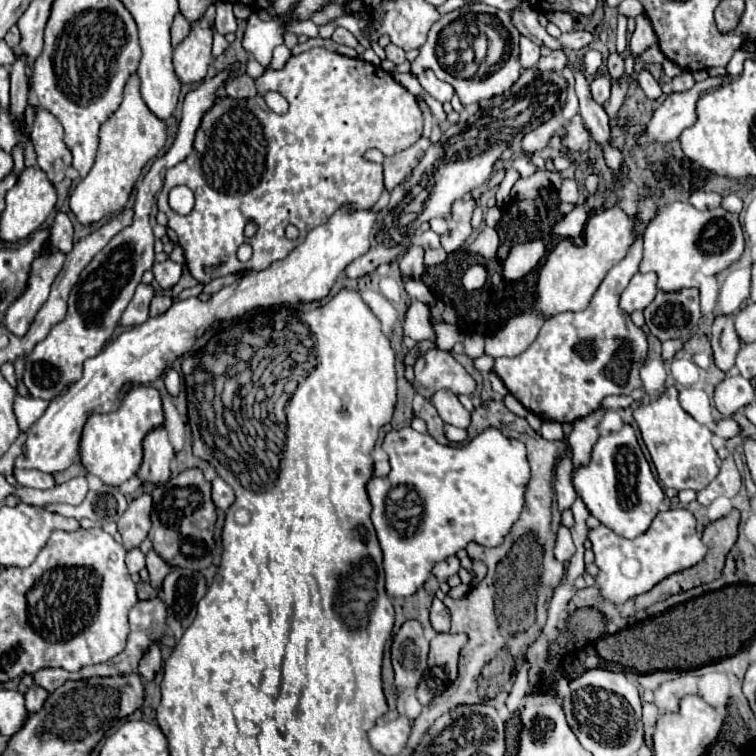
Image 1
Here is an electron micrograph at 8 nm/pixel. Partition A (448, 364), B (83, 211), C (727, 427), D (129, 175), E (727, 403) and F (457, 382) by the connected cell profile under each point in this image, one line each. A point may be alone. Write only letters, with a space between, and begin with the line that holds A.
A F
B D
C
E

